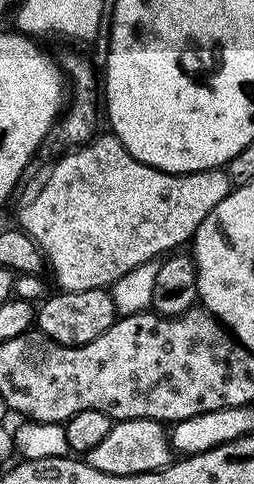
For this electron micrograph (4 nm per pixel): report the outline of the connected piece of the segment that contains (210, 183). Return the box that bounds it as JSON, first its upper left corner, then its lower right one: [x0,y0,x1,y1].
[18,134,232,292]

